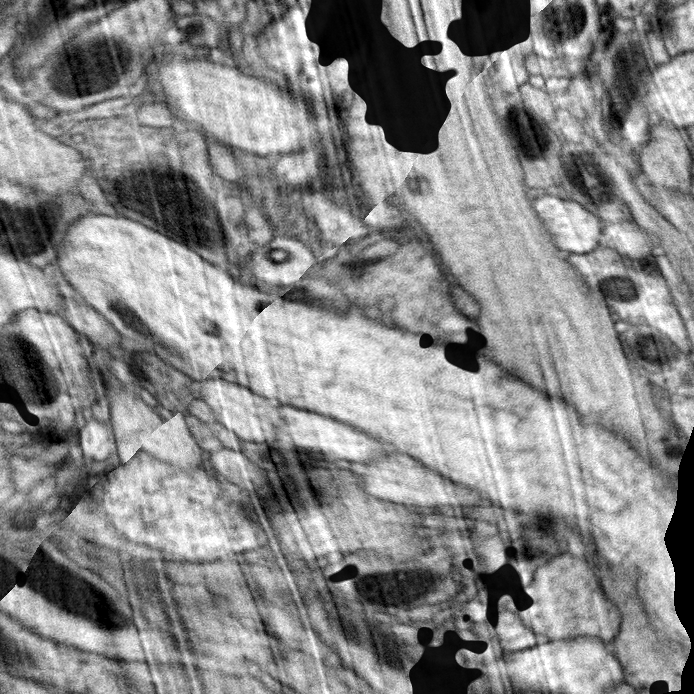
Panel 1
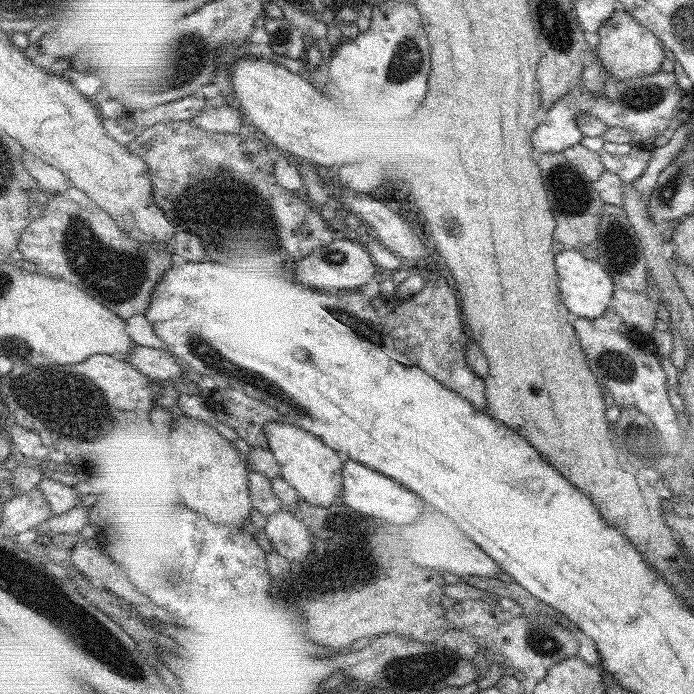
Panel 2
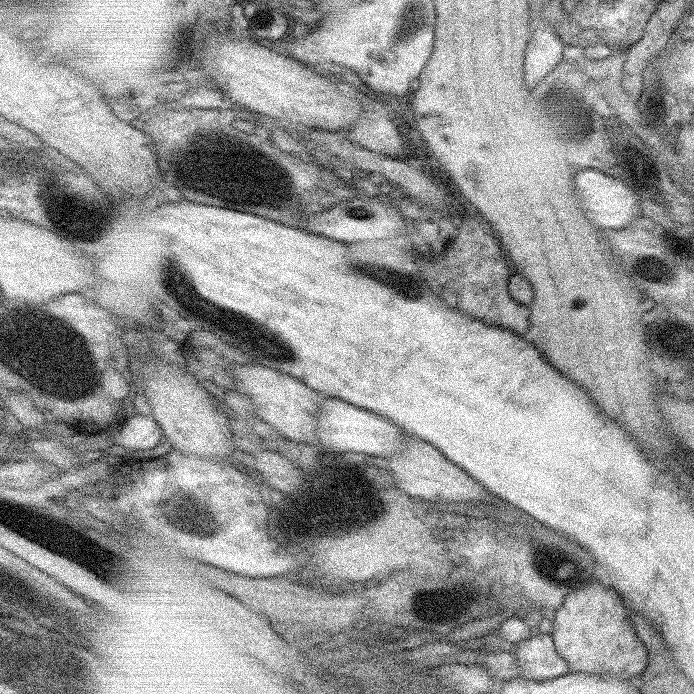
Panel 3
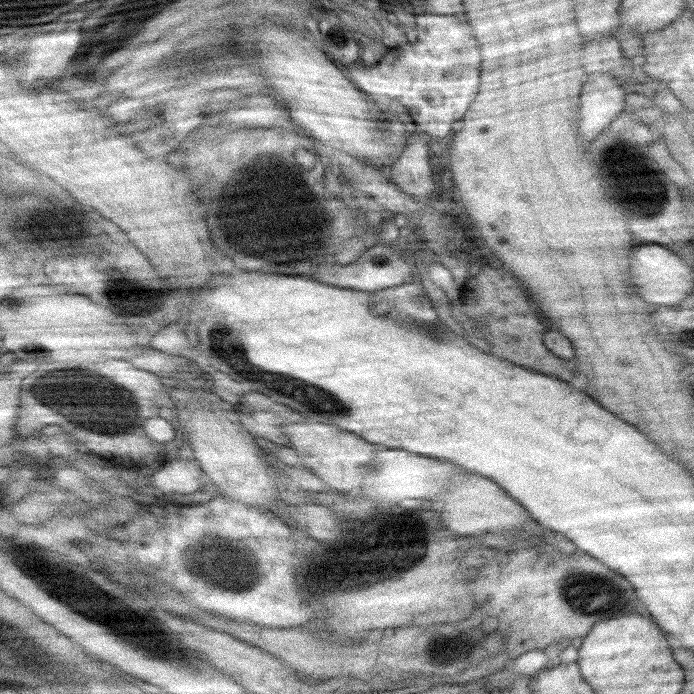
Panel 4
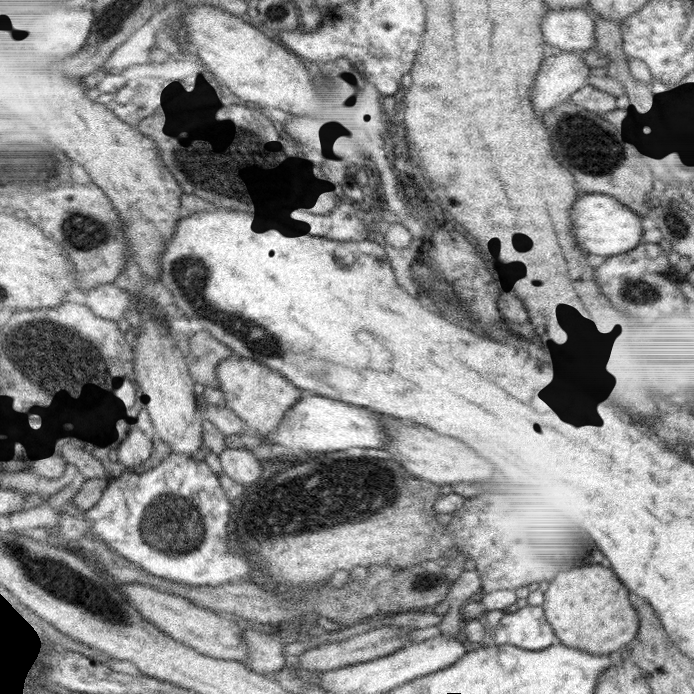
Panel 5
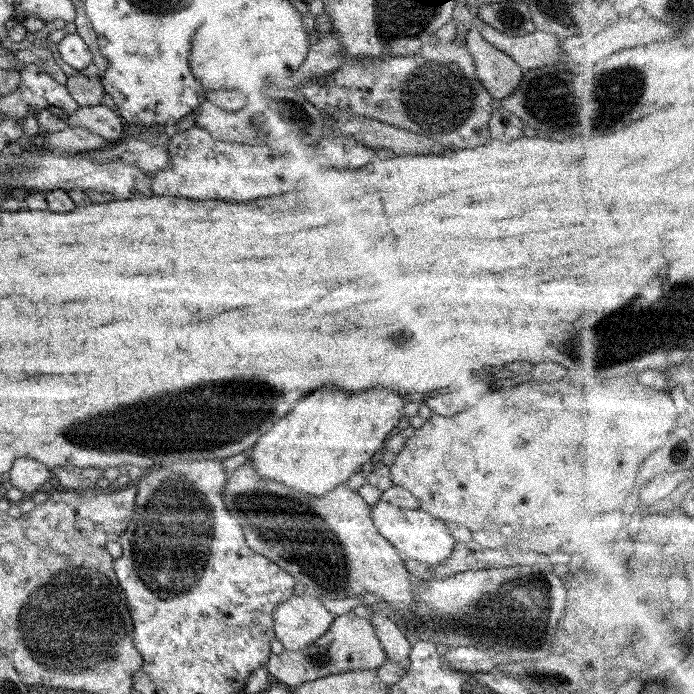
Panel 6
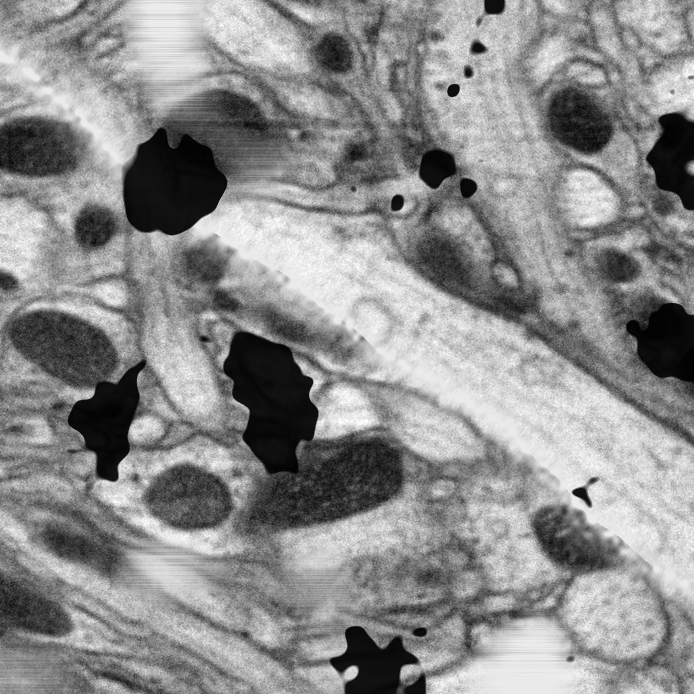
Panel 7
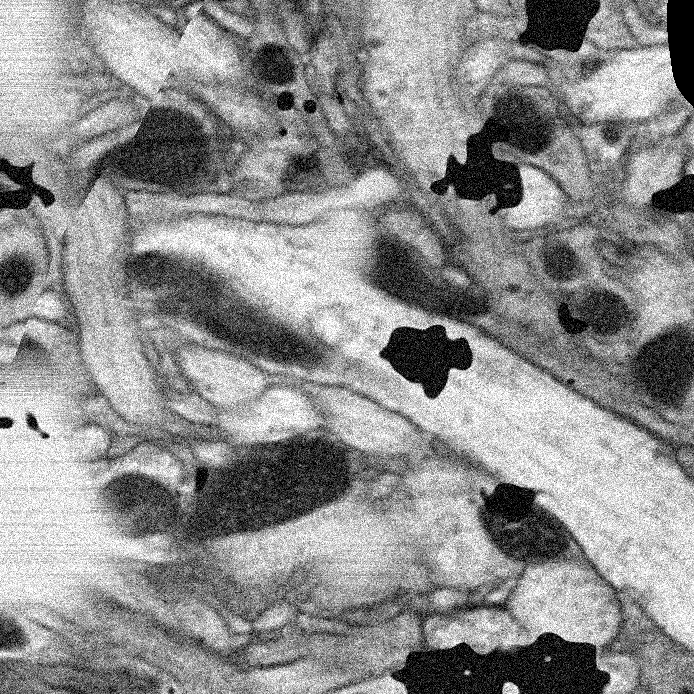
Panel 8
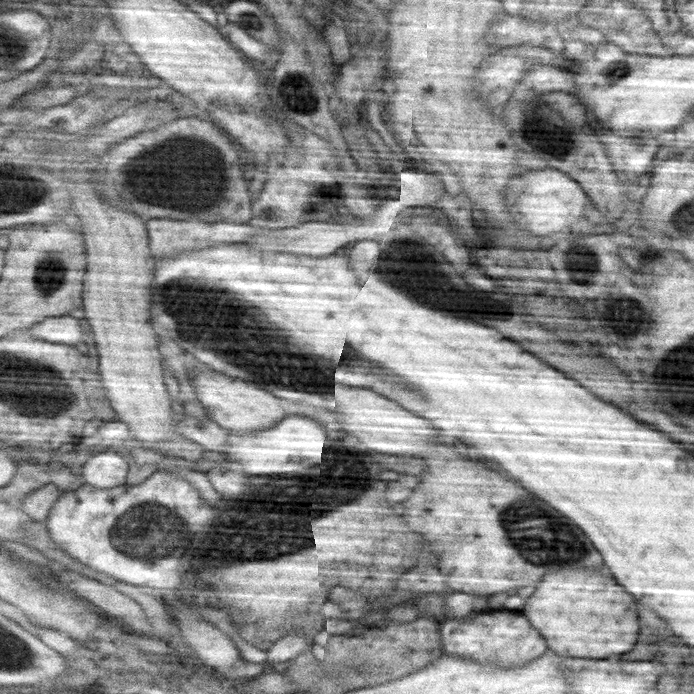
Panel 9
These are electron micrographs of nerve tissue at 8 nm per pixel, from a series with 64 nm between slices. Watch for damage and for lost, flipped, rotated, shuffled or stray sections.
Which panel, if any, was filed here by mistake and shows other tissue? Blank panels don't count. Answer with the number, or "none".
6

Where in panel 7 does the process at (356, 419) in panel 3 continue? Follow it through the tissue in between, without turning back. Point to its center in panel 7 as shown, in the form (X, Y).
(347, 409)

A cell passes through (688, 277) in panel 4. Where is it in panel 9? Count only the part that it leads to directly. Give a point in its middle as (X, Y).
(545, 203)

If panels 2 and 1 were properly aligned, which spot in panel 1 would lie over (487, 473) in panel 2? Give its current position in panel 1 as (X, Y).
(451, 405)

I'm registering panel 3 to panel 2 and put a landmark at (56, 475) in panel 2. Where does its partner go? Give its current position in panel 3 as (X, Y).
(55, 436)

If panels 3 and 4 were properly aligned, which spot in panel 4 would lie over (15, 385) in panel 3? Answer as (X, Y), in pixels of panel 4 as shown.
(52, 420)

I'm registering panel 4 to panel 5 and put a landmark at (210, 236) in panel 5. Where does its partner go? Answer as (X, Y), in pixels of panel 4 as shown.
(243, 304)

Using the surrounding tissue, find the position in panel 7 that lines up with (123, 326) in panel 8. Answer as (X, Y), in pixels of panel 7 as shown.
(183, 316)

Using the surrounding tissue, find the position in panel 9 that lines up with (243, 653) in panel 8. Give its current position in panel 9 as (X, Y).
(257, 682)

